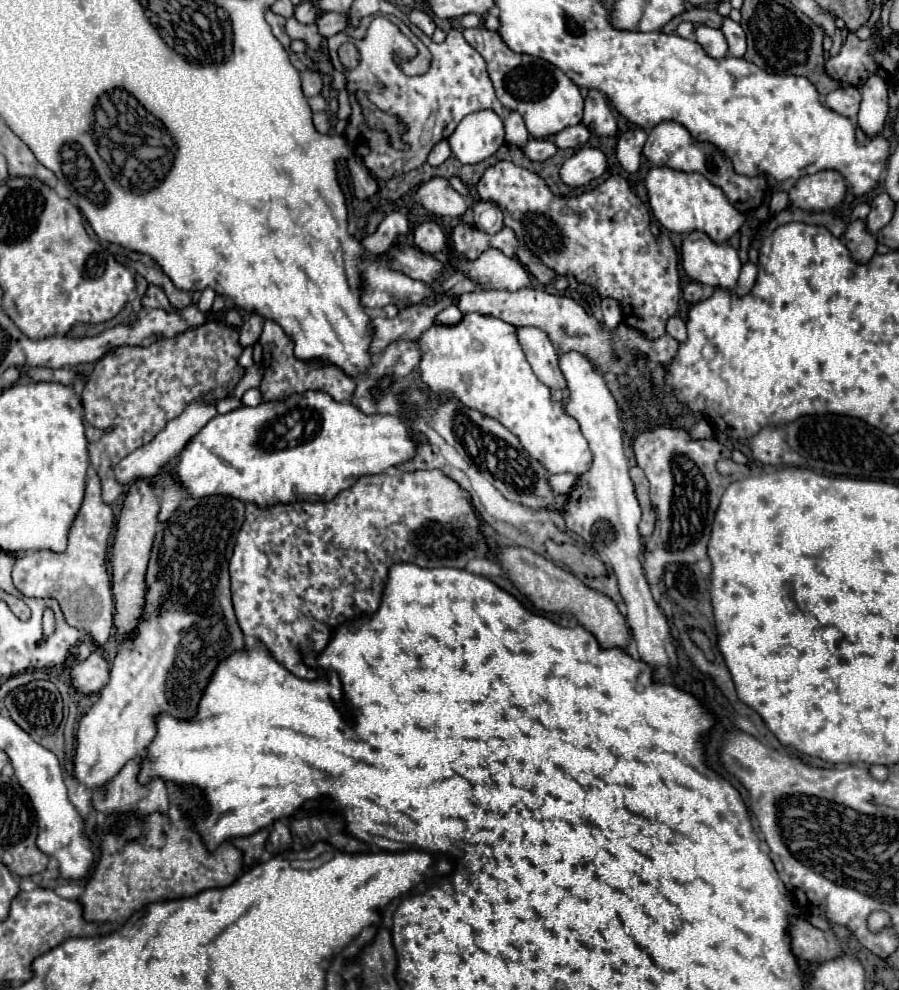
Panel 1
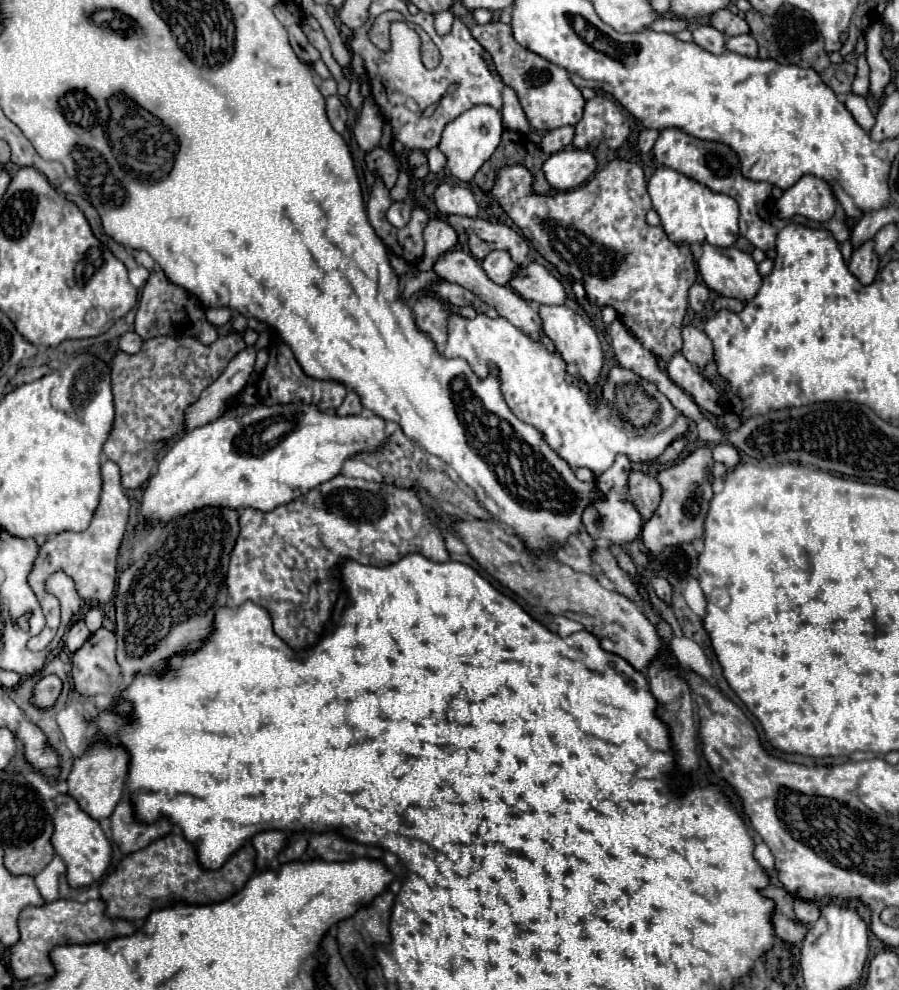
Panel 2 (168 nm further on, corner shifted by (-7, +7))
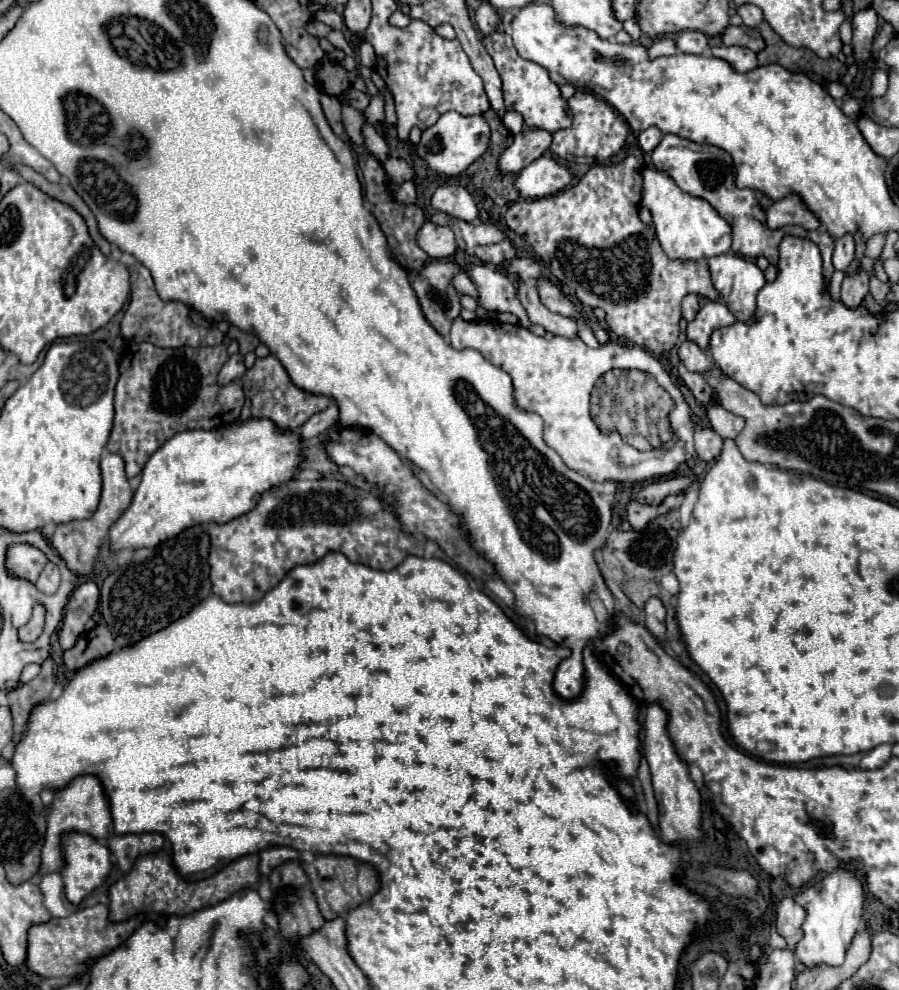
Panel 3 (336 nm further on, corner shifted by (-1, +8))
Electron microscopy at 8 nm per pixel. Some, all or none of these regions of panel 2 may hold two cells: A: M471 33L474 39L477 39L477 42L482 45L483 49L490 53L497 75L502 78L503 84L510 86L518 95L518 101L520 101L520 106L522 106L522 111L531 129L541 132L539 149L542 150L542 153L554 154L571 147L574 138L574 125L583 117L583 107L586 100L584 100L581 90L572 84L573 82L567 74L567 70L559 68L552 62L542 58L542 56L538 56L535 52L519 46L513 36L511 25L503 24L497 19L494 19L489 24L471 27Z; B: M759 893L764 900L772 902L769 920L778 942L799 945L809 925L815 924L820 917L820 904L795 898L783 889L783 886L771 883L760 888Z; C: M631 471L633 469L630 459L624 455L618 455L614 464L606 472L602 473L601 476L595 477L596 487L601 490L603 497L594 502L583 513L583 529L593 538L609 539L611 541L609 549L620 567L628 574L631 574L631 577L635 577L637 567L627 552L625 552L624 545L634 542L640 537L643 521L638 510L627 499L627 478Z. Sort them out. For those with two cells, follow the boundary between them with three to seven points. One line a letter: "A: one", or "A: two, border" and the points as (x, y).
A: two, border (573, 127), (571, 125), (562, 125), (549, 129), (542, 134)
B: two, border (795, 898), (792, 903), (794, 917), (801, 925), (807, 927)
C: one

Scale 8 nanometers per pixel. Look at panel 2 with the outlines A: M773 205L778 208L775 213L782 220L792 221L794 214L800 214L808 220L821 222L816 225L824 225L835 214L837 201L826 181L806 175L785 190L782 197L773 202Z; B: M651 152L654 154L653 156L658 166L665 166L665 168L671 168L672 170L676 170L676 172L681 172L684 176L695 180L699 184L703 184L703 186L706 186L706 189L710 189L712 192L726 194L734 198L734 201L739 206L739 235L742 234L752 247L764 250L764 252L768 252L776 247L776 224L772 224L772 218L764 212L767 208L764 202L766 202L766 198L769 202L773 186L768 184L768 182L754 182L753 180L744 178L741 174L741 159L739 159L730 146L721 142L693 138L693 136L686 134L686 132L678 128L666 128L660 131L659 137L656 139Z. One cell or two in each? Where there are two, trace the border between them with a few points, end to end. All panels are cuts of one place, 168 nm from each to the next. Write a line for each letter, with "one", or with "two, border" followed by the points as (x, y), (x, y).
A: one
B: one

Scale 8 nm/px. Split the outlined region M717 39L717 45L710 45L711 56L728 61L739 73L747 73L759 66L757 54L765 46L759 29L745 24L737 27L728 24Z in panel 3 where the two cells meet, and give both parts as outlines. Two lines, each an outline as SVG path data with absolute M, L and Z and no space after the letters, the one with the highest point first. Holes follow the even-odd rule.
M743 24L742 26L727 25L718 41L725 46L740 46L755 51L758 54L764 49L765 41L761 36L759 29L750 28Z
M720 42L716 43L717 45L714 43L710 45L709 54L728 61L739 73L747 73L759 66L755 51L740 46L725 46Z

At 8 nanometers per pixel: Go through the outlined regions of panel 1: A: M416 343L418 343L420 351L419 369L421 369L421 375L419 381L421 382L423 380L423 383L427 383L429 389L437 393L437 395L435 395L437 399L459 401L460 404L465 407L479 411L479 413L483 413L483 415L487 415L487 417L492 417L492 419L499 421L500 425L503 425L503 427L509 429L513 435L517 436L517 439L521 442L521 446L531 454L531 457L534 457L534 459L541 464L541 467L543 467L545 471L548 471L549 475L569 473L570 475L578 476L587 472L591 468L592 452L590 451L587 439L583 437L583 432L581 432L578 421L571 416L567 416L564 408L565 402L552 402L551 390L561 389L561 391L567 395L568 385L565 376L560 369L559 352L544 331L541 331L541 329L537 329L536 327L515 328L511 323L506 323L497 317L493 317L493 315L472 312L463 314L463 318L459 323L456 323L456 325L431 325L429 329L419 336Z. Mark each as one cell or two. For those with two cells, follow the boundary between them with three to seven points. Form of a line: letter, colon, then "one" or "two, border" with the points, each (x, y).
A: two, border (517, 328), (516, 336), (518, 342), (532, 372), (551, 389)

